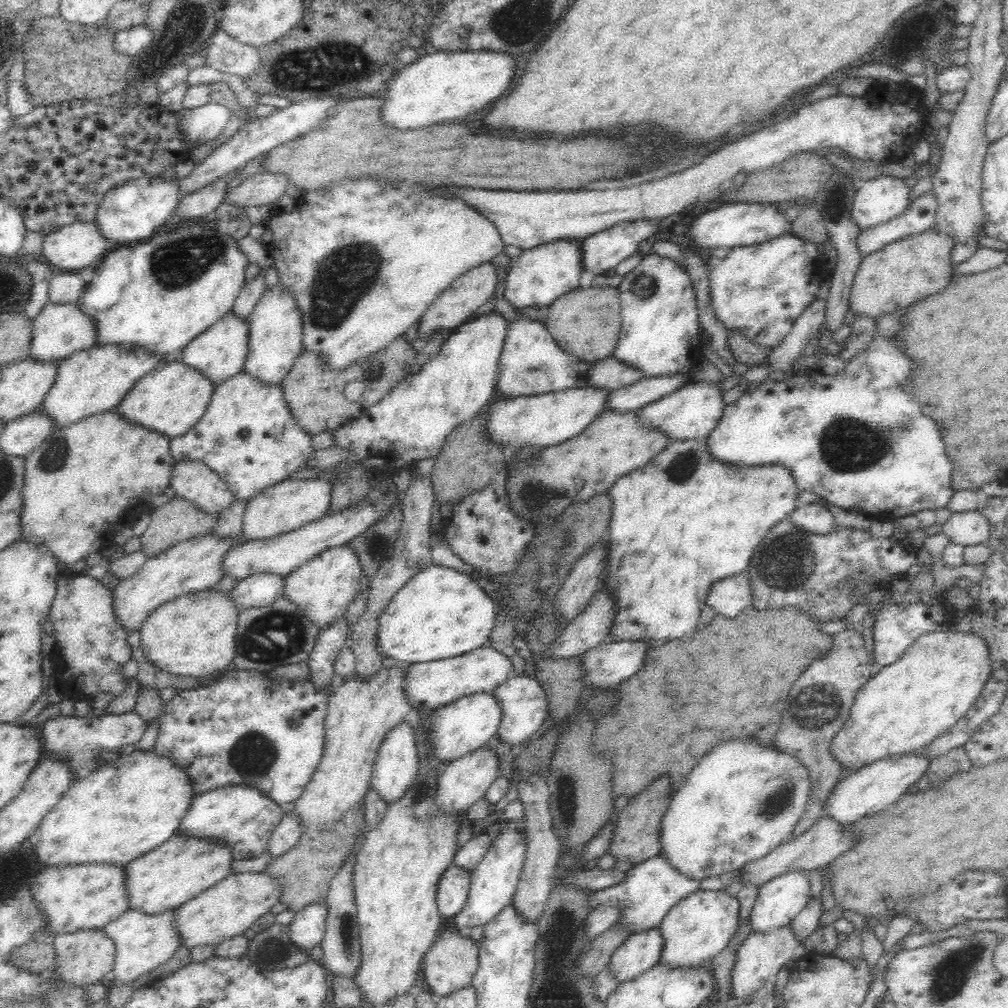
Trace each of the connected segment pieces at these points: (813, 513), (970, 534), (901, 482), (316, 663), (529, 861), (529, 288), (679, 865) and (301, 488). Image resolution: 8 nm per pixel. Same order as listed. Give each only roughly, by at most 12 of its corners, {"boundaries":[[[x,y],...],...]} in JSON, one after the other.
{"boundaries":[[[821,503],[795,508],[788,520],[808,533],[838,530]],[[978,510],[952,513],[941,531],[964,546],[987,542]],[[905,309],[832,376],[725,405],[714,459],[891,521],[948,507]],[[347,618],[319,632],[306,660],[317,690],[330,696],[334,663],[346,647]],[[546,776],[518,782],[526,852],[512,907],[536,923],[561,855]],[[580,242],[524,249],[504,298],[549,307],[581,286]],[[716,746],[672,793],[660,854],[698,882],[790,840],[808,769]],[[284,479],[248,499],[241,538],[278,536],[328,512],[324,479]]]}

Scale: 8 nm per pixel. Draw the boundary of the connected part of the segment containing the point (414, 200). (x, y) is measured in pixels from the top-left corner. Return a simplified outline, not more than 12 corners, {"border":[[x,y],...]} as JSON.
{"border":[[430,186],[276,211],[302,350],[342,371],[505,247]]}

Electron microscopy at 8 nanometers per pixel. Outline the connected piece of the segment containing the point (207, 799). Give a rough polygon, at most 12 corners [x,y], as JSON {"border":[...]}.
{"border":[[256,787],[192,799],[175,834],[267,852],[285,807]]}

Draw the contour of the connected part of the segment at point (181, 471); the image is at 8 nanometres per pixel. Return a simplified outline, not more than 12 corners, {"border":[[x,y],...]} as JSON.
{"border":[[173,465],[176,496],[219,516],[237,500],[210,467]]}

